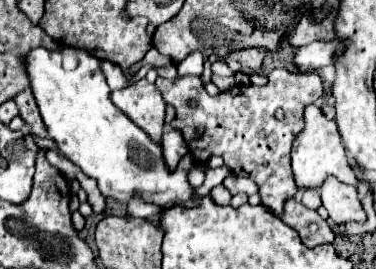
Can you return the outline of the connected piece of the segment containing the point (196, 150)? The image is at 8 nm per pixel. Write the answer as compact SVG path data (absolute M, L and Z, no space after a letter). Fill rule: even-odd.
M274 69L268 75L268 85L264 87L254 87L254 85L234 85L232 89L210 97L206 93L206 89L202 87L200 77L178 77L176 81L168 81L164 77L156 79L156 87L160 89L164 101L168 105L172 105L176 109L176 117L170 123L172 127L180 129L184 133L184 141L190 147L190 153L194 155L196 163L206 163L210 155L220 155L224 159L224 163L236 173L236 175L246 175L250 179L254 179L254 183L258 185L258 193L262 197L262 203L266 207L272 209L274 215L282 215L284 213L284 203L288 199L292 199L298 193L298 185L294 181L292 175L292 165L290 165L290 149L294 139L298 137L298 133L304 131L304 109L306 105L314 103L316 99L322 97L324 93L324 81L316 71L288 71L288 69ZM194 99L198 103L196 109L188 107L188 101ZM282 107L286 111L284 121L278 121L274 117L274 111ZM198 127L204 127L202 137L196 135Z

